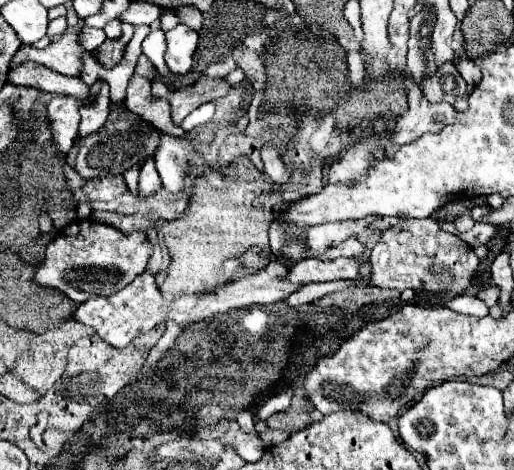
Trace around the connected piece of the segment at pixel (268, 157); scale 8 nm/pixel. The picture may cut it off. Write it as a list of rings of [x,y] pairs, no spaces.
[[[266,145],[262,149],[262,161],[264,161],[264,171],[266,171],[266,175],[268,175],[270,181],[274,181],[274,183],[286,183],[288,181],[290,173],[288,173],[284,161],[278,157],[276,149],[272,149],[272,147]]]

